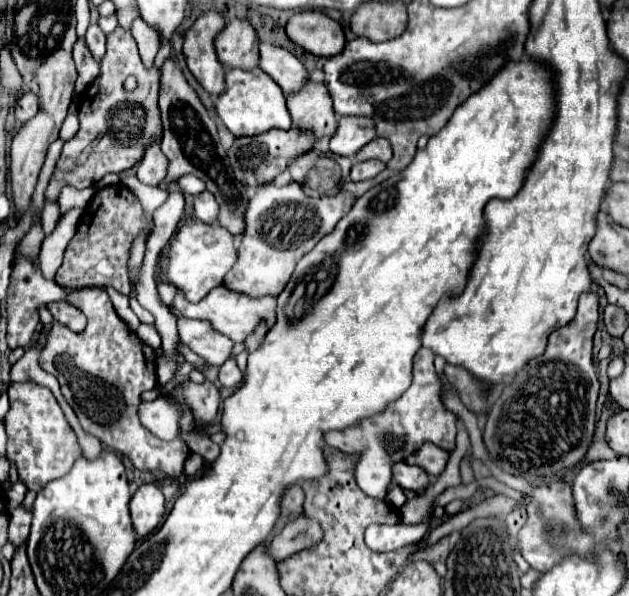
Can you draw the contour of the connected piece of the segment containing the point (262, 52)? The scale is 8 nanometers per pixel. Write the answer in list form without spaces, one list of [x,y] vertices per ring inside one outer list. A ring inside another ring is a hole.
[[[267,41],[259,43],[259,67],[283,89],[285,95],[297,91],[307,77],[303,63],[295,55]]]

